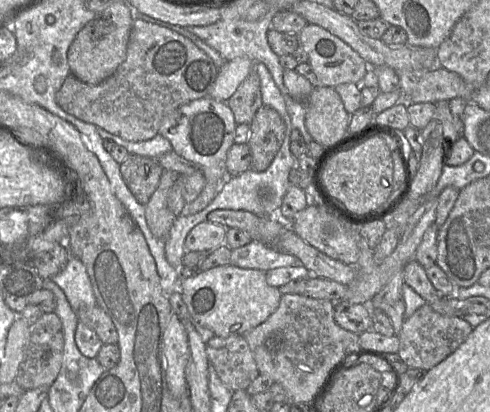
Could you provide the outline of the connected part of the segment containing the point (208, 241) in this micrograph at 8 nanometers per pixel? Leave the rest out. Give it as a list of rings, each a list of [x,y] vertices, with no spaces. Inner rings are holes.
[[[209,221],[198,224],[185,239],[185,253],[194,251],[211,252],[217,249],[225,244],[227,229]]]

